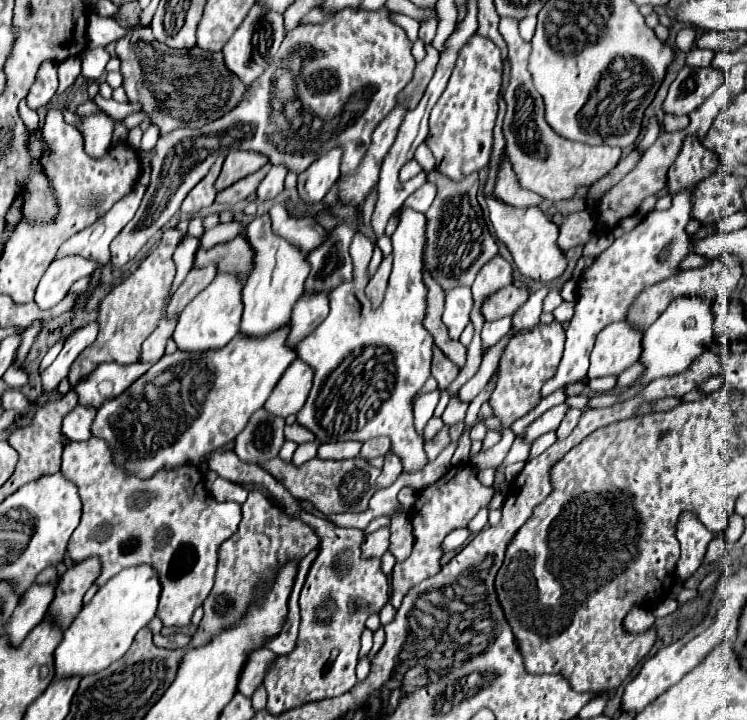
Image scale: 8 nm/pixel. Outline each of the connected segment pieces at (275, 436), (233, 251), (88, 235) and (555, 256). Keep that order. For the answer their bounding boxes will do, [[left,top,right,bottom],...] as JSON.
[[234,408,284,464],[196,236,252,280],[56,183,146,266],[488,198,566,282]]

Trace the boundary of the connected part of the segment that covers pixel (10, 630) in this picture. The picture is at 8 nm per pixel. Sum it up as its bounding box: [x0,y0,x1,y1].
[4,580,58,644]

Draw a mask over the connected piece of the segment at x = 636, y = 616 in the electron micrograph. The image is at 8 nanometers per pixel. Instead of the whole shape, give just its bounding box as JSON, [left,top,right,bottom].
[624,608,654,632]

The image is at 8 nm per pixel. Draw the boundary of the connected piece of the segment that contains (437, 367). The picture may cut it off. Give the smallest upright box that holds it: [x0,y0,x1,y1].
[432,346,458,390]

